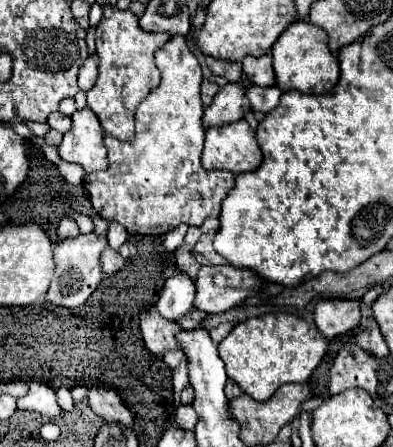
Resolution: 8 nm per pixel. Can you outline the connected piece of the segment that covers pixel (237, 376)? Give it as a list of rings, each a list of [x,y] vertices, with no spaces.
[[[268,313],[242,321],[218,345],[228,377],[256,401],[268,401],[280,385],[308,383],[327,357],[326,349],[328,341],[320,335],[316,325],[292,313]]]

